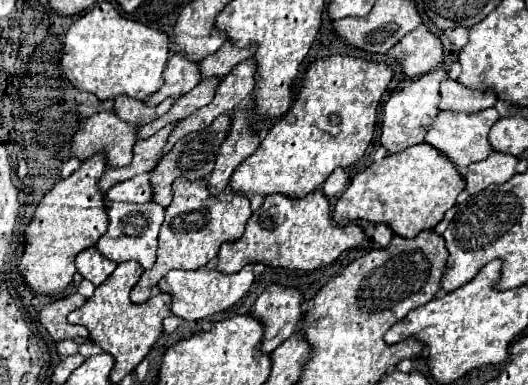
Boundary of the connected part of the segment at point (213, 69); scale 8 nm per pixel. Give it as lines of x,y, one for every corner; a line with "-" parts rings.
224,44
216,54
206,56
200,62
200,76
206,78
224,78
238,62
246,60
248,52
240,52
240,48
232,48
232,44

